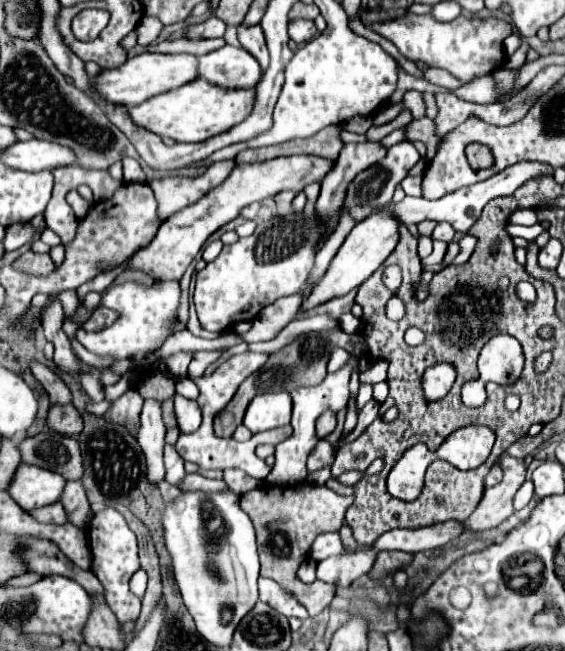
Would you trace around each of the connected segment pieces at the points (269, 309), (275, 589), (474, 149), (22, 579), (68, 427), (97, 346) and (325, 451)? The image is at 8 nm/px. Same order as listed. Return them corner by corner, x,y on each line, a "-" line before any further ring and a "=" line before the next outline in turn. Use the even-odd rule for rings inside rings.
293,294
265,306
252,321
251,330
243,334
243,340
246,343
273,340
297,316
299,304
299,294
=
261,576
259,578
259,600
265,604
271,604
275,610
285,614
285,594
281,586
277,586
277,582
=
469,144
467,146
467,158
469,158
469,164
475,166
475,170
487,168
493,162
493,156
491,156
489,148
481,146
481,144
=
21,574
21,576
15,576
11,580
5,582
5,586
29,586
33,582
37,582
41,576
39,574
=
73,404
51,406
47,416
47,426
65,436
77,436
83,430
83,418
=
135,282
113,284
103,294
103,306
119,312
119,320
101,332
77,332
75,340
93,354
99,356
111,354
117,360
129,360
139,352
143,354
157,352
171,334
169,326
177,318
179,298
181,298
179,282
161,282
161,284
151,284
149,288
=
319,440
317,446
313,448
313,452
309,454
309,460
307,460
309,474
317,472
321,468
329,468
333,464
333,458
335,458
333,446
329,442
325,442
325,440

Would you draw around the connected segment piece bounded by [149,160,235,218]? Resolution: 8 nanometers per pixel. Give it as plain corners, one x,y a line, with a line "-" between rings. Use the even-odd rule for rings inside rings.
221,160
213,164
203,176
163,176
149,182
155,198
159,202
159,214
169,218
171,214
179,212
185,206
195,204
209,188
221,184
229,170
233,168
235,160

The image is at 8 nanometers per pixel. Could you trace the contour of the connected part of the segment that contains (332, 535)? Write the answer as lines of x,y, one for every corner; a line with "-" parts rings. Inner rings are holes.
323,532
315,538
315,542
311,546
311,558
319,562
327,556
339,554
341,550
343,550
343,542
341,542
339,534
337,532

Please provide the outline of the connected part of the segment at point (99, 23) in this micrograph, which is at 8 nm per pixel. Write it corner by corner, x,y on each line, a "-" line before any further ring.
83,10
73,18
73,34
77,40
83,42
95,40
107,26
107,22
109,22
107,10

